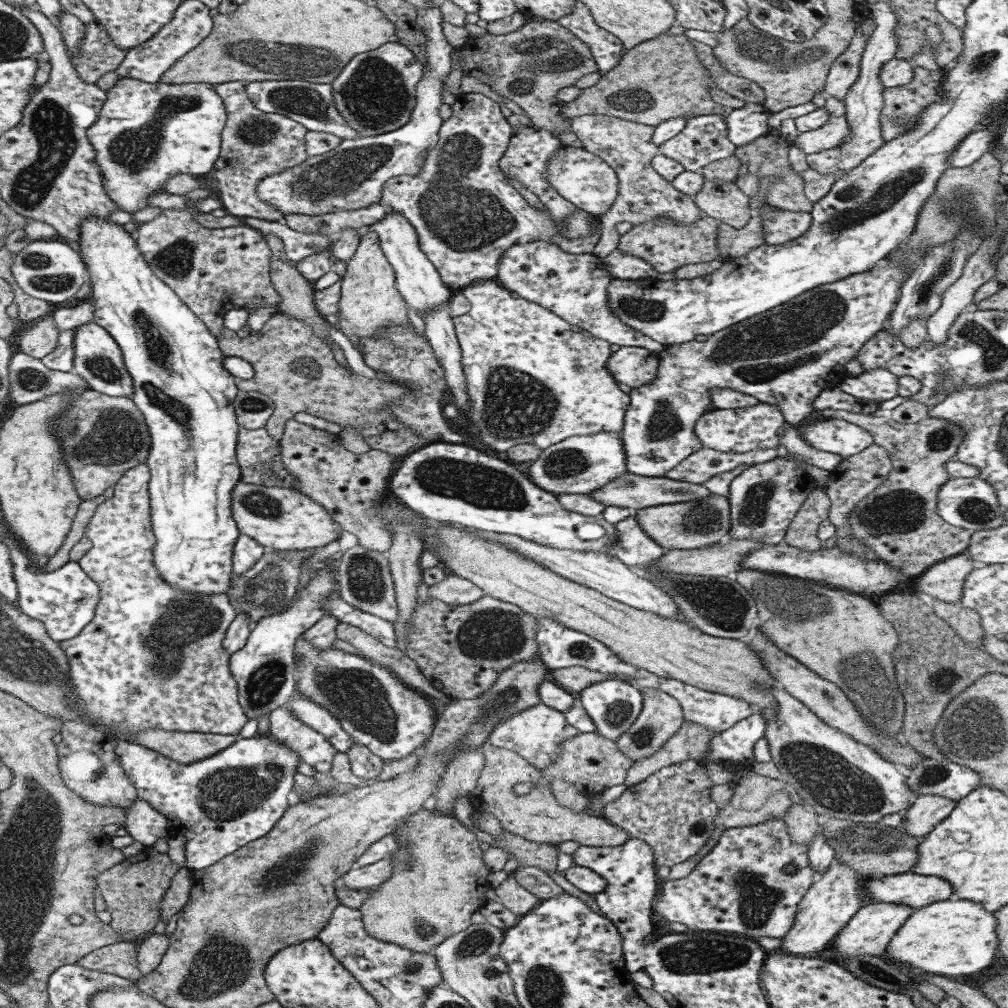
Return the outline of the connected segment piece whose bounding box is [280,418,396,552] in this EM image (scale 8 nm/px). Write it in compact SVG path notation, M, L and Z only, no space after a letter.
M294 418L285 422L280 447L282 463L286 471L296 477L302 494L323 506L341 530L354 534L364 548L387 552L392 542L391 531L388 524L377 517L375 506L388 493L389 479L396 467L392 455L374 449L354 454L342 445L339 435L297 422Z

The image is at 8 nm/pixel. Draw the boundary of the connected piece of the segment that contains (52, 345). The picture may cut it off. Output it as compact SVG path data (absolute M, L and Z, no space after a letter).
M49 314L34 326L30 326L26 330L20 330L18 335L20 338L18 340L20 353L41 360L57 348L60 331L54 325L51 314Z

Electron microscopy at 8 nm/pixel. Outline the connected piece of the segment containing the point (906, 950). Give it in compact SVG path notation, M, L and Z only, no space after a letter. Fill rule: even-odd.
M950 899L914 909L894 933L884 957L890 962L914 966L942 976L966 976L988 968L998 958L996 917L979 902Z

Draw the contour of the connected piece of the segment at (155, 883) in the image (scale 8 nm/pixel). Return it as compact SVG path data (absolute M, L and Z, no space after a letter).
M145 848L134 858L128 856L98 876L97 889L104 897L105 910L112 916L110 925L121 936L121 940L136 940L140 934L152 932L160 920L158 909L162 895L171 886L172 878L179 869L178 864L169 859L167 854Z

